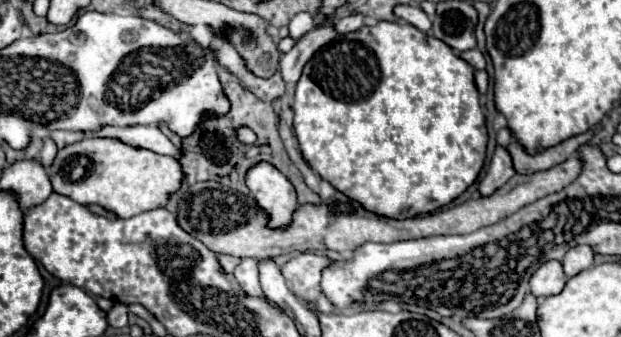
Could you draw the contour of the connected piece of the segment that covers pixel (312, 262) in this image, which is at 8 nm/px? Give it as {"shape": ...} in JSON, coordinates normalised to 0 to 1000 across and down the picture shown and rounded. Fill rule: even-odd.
{"shape":[[[483,751],[454,786],[454,816],[464,834],[464,858],[486,893],[506,893],[515,923],[538,929],[538,905],[515,864],[515,810],[525,792],[528,763],[509,751]]]}

